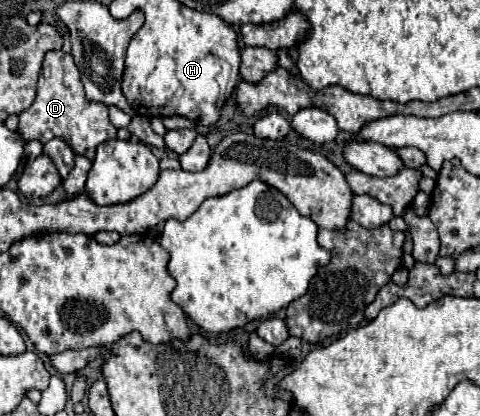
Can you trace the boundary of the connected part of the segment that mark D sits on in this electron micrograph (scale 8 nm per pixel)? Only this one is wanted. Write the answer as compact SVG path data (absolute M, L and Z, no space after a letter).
M49 51L43 61L43 69L39 75L39 89L33 105L19 115L19 133L25 141L41 141L47 143L51 137L63 139L75 155L85 155L93 161L95 147L107 139L117 137L117 129L109 121L109 113L105 105L87 101L83 97L83 85L79 77L79 69L71 57L71 53Z

